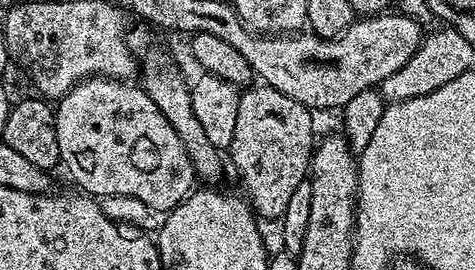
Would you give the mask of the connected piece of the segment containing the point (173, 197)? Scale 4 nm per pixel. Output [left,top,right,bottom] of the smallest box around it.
[55,77,198,211]

